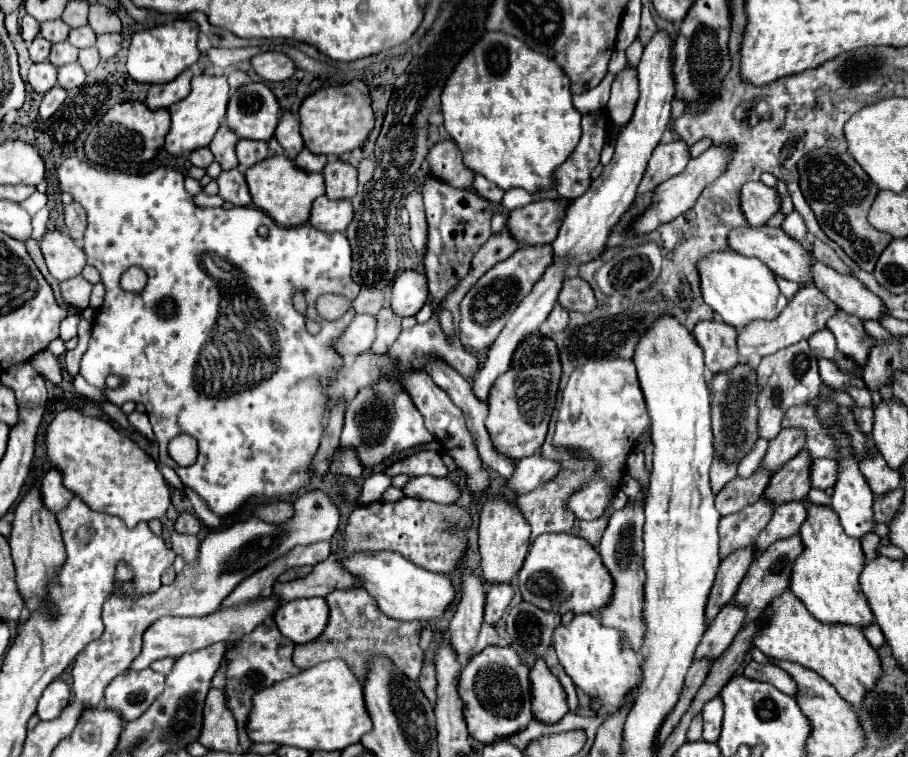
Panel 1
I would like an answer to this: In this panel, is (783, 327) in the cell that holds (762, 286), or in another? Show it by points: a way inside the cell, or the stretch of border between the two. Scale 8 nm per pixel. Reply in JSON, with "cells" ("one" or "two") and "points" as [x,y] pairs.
{"cells":"two","points":[[739,331],[745,330],[751,323],[771,323],[778,319],[778,316],[781,316],[783,309],[786,308],[789,301]]}

